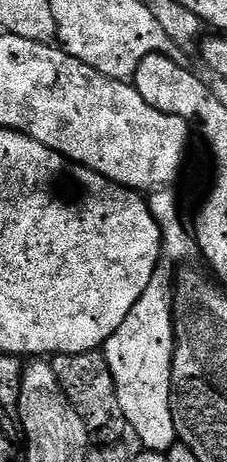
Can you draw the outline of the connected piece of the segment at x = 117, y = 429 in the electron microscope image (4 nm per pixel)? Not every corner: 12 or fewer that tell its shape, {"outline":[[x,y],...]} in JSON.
{"outline":[[104,352],[59,353],[55,379],[90,438],[127,433]]}

